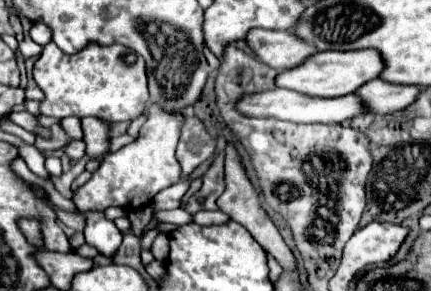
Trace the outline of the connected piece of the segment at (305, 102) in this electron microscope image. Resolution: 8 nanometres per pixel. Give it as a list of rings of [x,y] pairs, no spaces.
[[[270,89],[270,91],[242,95],[236,101],[236,109],[244,117],[274,117],[294,123],[342,123],[342,125],[346,125],[352,117],[362,113],[362,105],[356,95],[320,99],[320,97],[306,97],[302,93],[294,93],[288,89]]]

